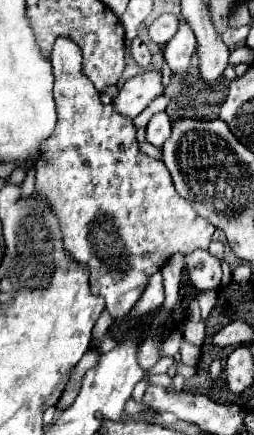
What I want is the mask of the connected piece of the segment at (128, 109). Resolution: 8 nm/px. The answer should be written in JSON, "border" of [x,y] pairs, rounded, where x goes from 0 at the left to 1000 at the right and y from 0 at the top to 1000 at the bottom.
{"border":[[[626,166],[539,170],[484,193],[484,202],[469,207],[469,216],[445,230],[445,248],[461,257],[476,257],[484,267],[531,271],[587,244],[587,234],[602,225],[634,221],[642,207],[650,202],[642,202]]]}

